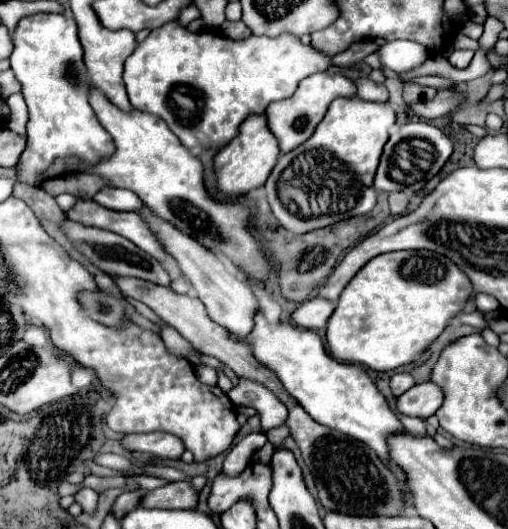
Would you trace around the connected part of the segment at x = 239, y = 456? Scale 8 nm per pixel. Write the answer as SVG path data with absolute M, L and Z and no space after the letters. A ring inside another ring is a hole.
M254 432L254 434L248 434L244 436L226 456L224 460L224 466L222 466L222 474L226 476L238 476L252 460L252 454L256 450L260 450L264 444L268 442L266 434L264 432Z

